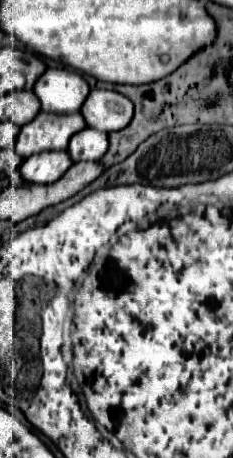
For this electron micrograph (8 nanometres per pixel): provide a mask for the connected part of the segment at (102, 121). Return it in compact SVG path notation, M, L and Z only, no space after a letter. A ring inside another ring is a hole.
M93 89L89 93L89 97L85 99L83 107L81 107L81 113L87 121L89 127L93 129L101 129L105 133L111 133L111 131L121 131L133 117L133 103L123 97L121 93L117 91L107 91L107 89ZM109 101L117 101L125 107L123 113L115 113L107 107Z

